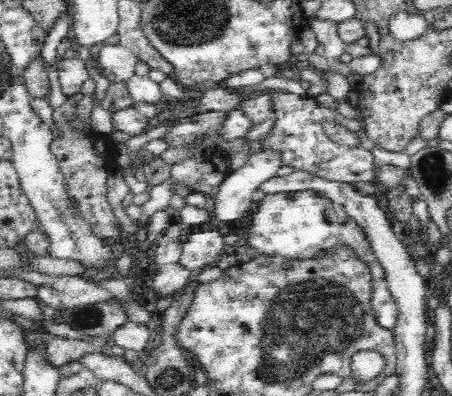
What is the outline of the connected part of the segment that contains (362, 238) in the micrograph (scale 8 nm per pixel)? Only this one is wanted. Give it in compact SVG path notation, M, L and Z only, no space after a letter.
M311 190L265 193L257 211L251 217L251 227L247 231L247 243L259 253L280 256L289 259L311 259L321 252L347 243L353 246L367 268L371 271L372 297L370 304L375 319L381 327L392 330L398 320L399 309L389 290L385 271L372 251L363 228L345 213L344 207L325 199Z

